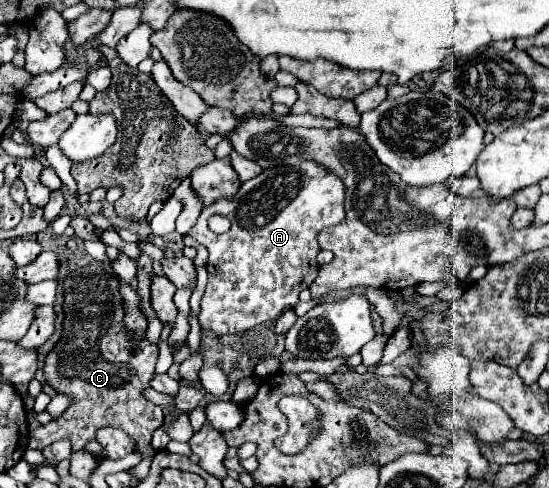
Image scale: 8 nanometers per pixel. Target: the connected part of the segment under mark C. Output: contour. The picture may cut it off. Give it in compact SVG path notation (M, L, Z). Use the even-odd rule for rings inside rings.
M89 263L73 269L63 279L63 311L65 311L63 333L61 333L61 339L55 343L53 351L45 357L43 375L45 375L45 381L57 393L63 393L71 399L71 405L59 419L30 431L27 448L42 451L59 439L68 438L73 443L73 449L83 449L87 441L95 439L97 429L119 427L135 437L137 451L141 451L143 457L151 457L153 455L151 435L157 427L161 427L163 411L143 397L143 389L149 387L149 381L155 375L155 361L157 361L159 349L157 345L149 343L147 337L143 335L139 339L139 347L131 351L133 331L129 331L123 323L125 307L123 307L123 297L119 293L119 279L111 275L107 269L103 269L101 263Z

